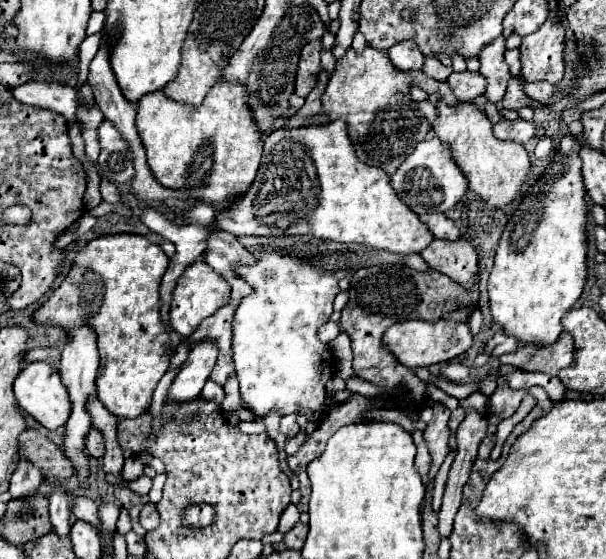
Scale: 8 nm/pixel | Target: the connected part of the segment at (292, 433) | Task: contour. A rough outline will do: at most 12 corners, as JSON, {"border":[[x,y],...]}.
{"border":[[286,415],[280,421],[280,431],[292,439],[298,435],[298,415]]}

